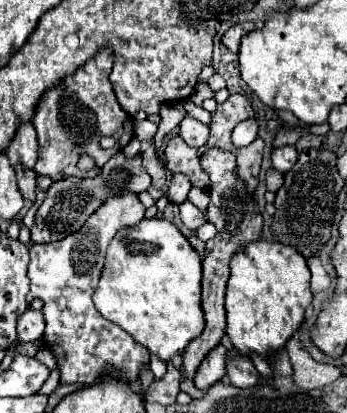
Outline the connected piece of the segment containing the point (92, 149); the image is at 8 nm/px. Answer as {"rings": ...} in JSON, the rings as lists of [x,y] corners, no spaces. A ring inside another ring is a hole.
{"rings":[[[103,46],[91,60],[87,60],[87,64],[77,68],[77,72],[65,76],[59,86],[53,86],[43,92],[33,116],[33,126],[39,138],[39,160],[33,168],[37,174],[49,176],[53,182],[69,176],[95,176],[97,168],[101,168],[113,154],[121,152],[123,146],[133,138],[133,120],[119,106],[113,86],[109,82],[111,70],[113,50],[109,46]],[[101,136],[115,138],[115,146],[111,150],[103,150],[99,146]],[[81,154],[89,154],[95,160],[95,170],[81,172],[77,168],[77,160]]]}

